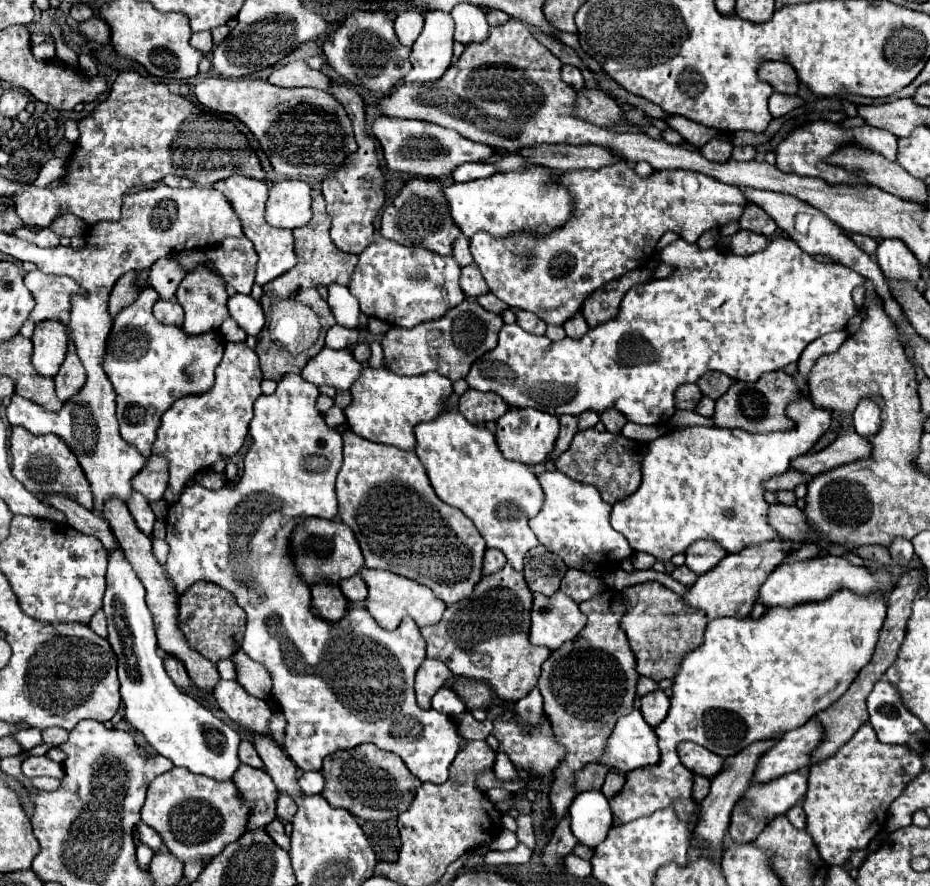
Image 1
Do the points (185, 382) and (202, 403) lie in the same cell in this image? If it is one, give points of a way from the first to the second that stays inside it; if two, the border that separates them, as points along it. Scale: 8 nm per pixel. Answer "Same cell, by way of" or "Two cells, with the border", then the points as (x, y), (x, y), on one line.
Two cells, with the border (152, 453), (153, 442), (155, 442), (163, 414), (177, 400), (191, 394), (205, 393), (213, 386), (214, 371), (221, 363), (226, 343)

